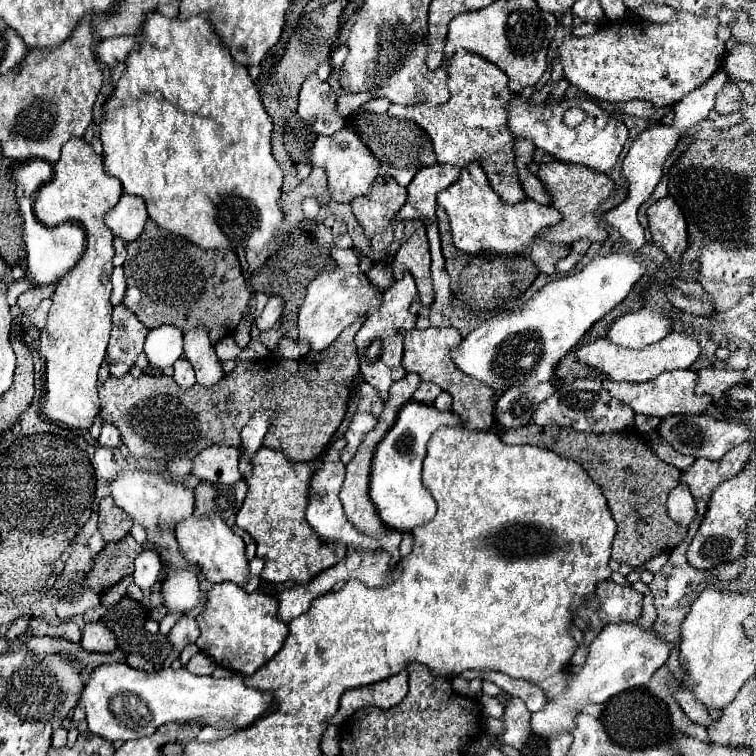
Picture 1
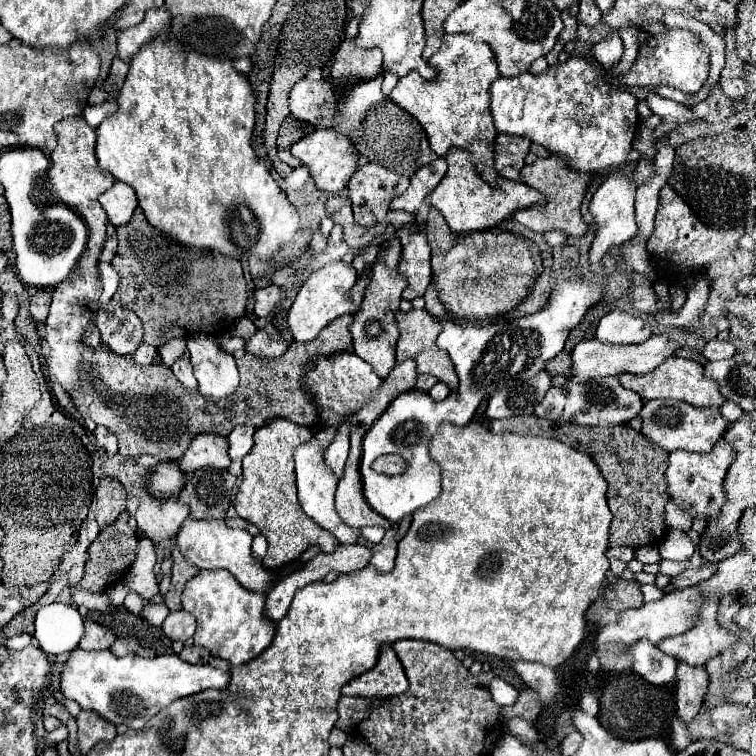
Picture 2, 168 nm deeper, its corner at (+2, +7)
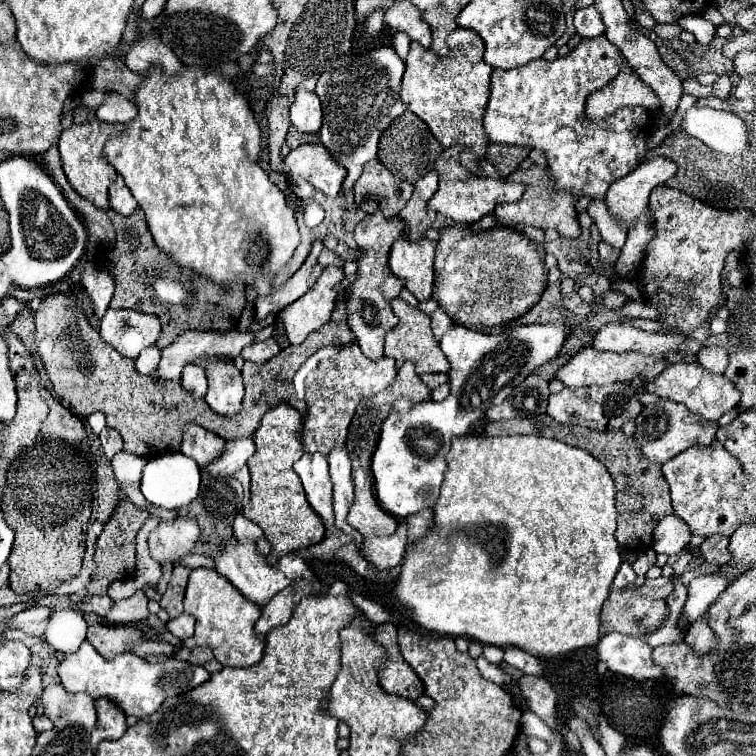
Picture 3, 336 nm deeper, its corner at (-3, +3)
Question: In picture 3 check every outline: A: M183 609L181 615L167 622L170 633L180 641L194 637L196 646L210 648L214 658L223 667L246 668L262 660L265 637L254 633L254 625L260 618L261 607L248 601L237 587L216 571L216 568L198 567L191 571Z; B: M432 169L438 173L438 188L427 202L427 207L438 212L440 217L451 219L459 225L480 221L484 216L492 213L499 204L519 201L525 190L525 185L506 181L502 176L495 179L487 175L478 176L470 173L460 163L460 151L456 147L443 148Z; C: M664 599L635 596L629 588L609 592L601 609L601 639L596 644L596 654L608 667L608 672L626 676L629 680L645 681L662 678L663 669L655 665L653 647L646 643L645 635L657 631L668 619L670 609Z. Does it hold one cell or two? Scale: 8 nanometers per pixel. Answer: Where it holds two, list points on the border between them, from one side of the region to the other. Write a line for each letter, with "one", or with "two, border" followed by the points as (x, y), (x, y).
A: two, border (184, 612), (187, 612), (194, 619), (193, 636)
B: one
C: two, border (601, 635), (606, 632), (616, 631), (644, 636)

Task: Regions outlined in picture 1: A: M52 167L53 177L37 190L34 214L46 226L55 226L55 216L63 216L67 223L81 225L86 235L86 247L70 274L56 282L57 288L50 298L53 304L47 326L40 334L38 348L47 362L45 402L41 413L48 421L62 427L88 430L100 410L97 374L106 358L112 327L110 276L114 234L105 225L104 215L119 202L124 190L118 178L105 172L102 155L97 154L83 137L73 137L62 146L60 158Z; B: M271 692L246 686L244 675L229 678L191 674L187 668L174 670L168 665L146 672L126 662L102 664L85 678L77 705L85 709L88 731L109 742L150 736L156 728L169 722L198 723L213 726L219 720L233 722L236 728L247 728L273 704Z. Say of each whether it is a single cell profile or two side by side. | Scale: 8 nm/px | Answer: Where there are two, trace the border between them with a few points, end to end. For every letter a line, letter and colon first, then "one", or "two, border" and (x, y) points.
A: one
B: one

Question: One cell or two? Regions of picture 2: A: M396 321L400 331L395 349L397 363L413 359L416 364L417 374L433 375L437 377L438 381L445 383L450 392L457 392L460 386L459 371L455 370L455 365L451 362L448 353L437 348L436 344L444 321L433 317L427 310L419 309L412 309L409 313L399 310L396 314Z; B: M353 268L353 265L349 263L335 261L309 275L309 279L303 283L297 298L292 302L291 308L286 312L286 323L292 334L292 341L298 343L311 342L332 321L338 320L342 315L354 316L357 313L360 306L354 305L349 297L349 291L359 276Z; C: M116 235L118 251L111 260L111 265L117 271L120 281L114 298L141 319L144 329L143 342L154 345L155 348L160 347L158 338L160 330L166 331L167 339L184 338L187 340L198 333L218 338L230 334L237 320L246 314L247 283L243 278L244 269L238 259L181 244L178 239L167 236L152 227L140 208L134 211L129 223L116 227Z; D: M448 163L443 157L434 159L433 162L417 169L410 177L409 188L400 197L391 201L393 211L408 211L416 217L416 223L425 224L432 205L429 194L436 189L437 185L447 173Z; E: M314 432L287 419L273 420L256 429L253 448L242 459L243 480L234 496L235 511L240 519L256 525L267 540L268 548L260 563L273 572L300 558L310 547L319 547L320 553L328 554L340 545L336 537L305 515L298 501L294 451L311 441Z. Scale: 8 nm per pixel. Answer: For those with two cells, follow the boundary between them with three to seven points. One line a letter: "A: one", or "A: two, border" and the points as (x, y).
A: one
B: one
C: one
D: one
E: one

